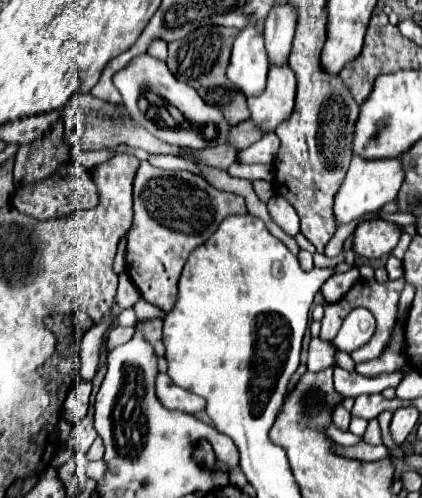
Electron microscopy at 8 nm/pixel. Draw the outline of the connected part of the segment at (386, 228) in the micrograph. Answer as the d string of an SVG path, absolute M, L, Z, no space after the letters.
M365 219L353 231L355 255L377 259L391 253L399 241L399 227L383 219Z

